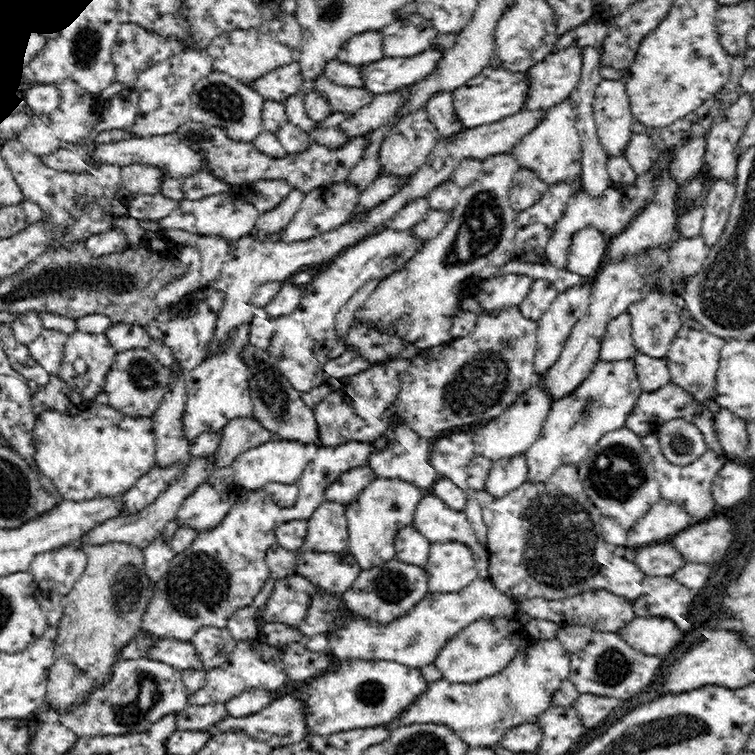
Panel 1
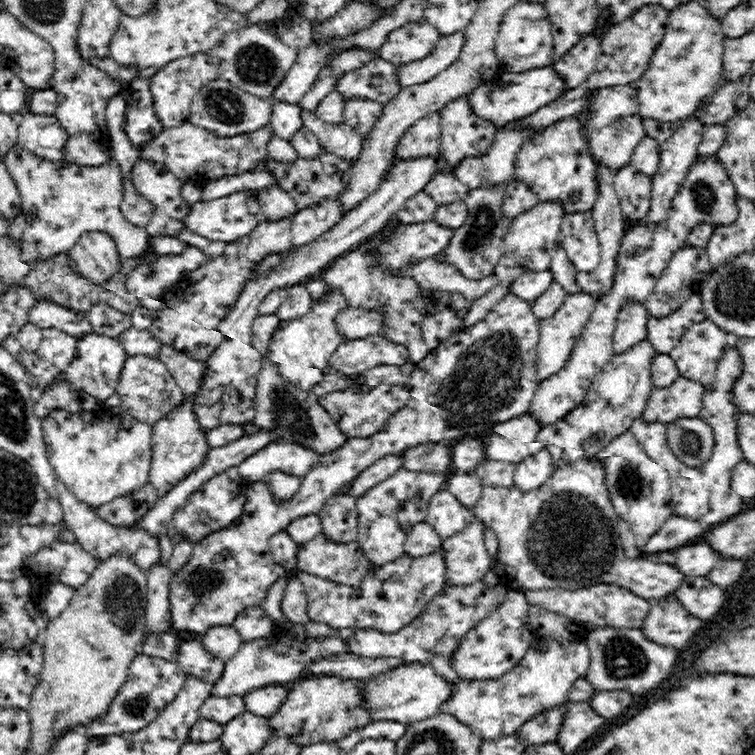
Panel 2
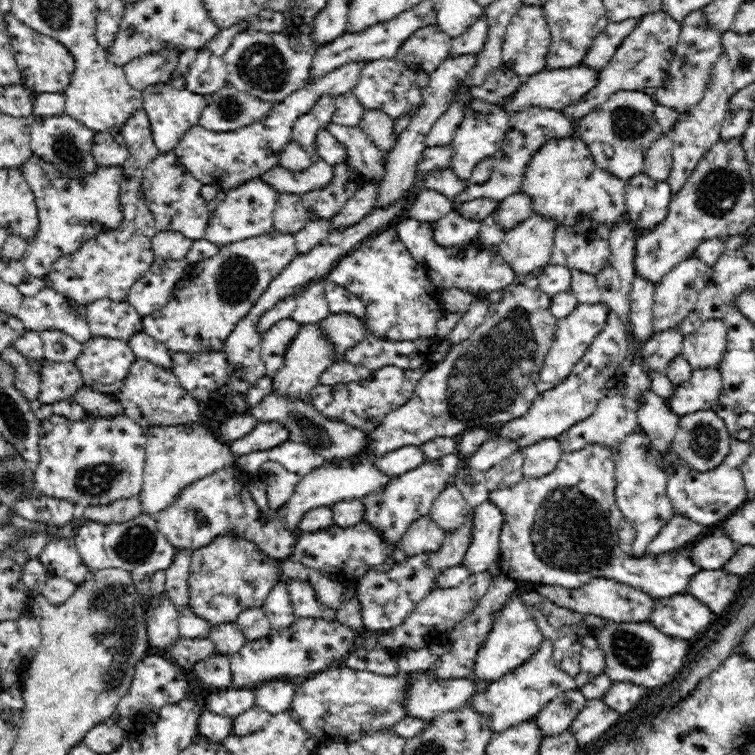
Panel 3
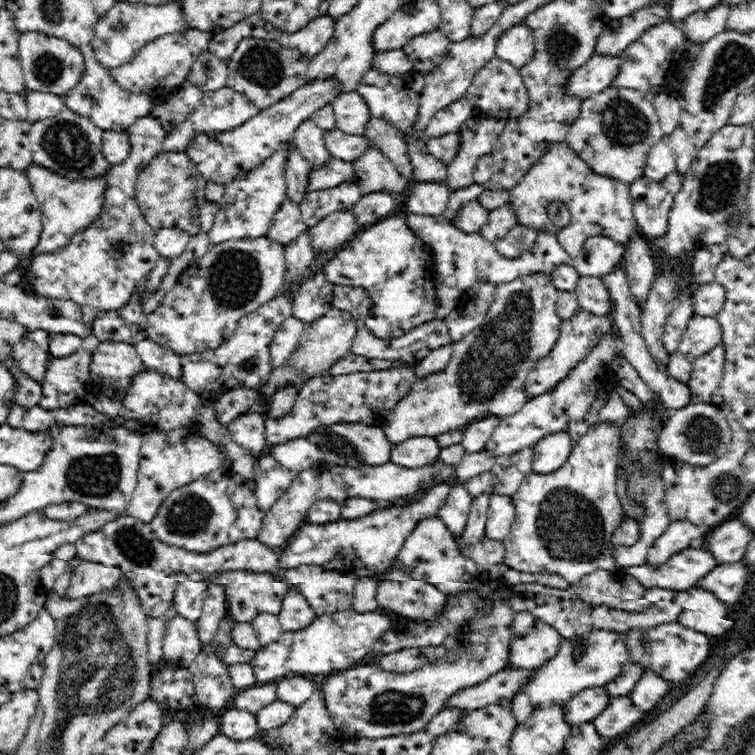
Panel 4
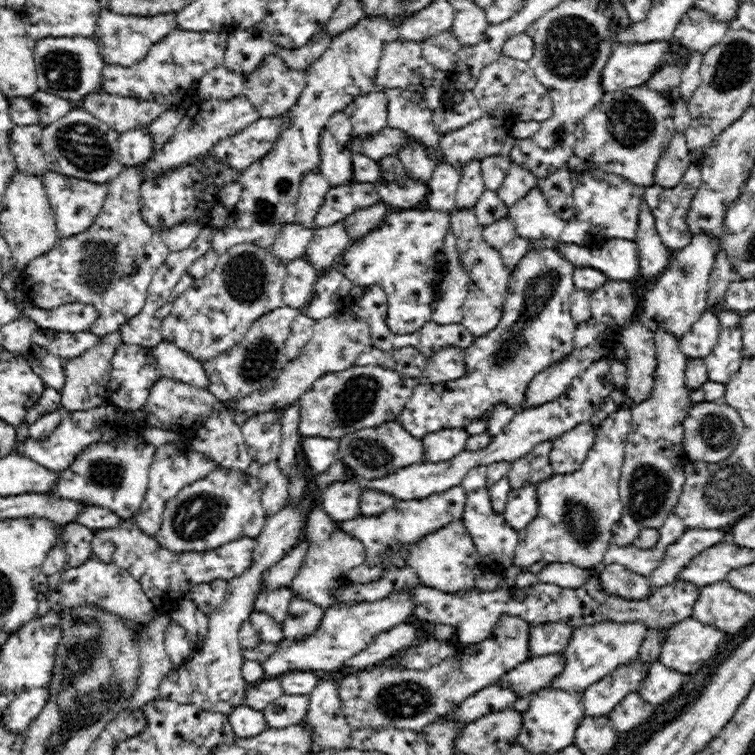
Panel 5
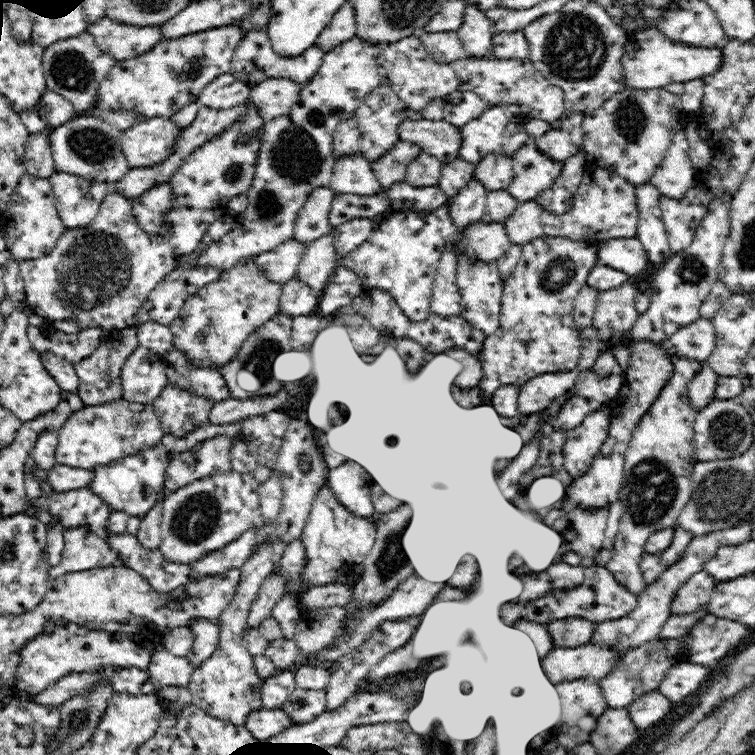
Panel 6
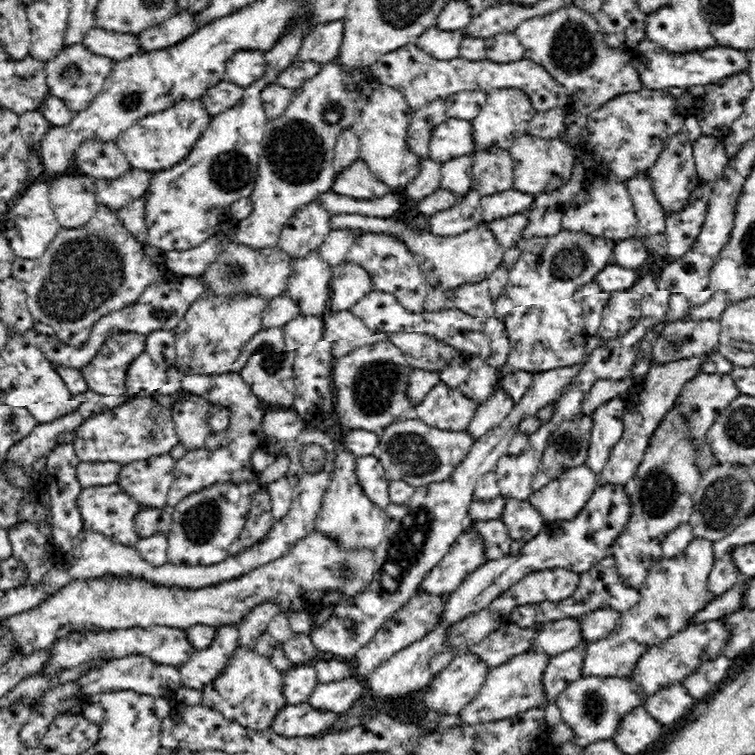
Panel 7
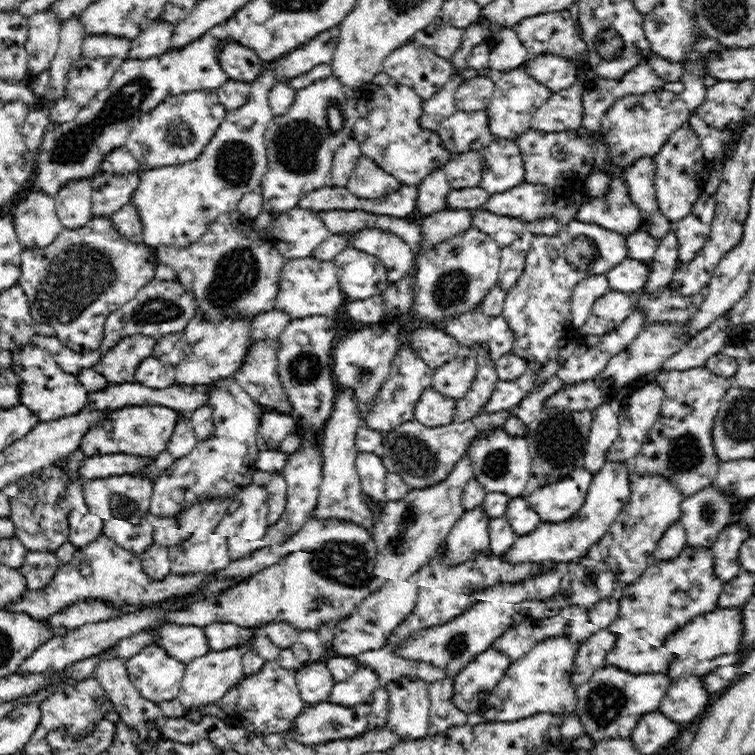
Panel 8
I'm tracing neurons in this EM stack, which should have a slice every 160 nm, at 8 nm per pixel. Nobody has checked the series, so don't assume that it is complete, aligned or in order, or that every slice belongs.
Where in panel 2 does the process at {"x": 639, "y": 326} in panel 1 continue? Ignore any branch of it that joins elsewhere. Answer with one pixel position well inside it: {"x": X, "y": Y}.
{"x": 665, "y": 333}

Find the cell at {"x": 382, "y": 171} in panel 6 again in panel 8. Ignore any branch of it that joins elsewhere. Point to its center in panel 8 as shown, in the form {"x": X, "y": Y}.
{"x": 442, "y": 105}

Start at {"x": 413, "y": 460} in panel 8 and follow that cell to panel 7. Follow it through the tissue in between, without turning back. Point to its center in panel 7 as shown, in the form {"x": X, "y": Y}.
{"x": 411, "y": 451}

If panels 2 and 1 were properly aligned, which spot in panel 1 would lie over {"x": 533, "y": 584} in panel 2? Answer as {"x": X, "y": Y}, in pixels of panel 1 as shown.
{"x": 533, "y": 586}

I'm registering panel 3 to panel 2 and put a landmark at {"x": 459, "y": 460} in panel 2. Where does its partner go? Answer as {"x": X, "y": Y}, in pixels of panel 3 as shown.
{"x": 454, "y": 458}

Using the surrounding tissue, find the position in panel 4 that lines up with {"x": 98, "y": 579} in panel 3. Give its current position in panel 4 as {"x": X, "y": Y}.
{"x": 104, "y": 580}

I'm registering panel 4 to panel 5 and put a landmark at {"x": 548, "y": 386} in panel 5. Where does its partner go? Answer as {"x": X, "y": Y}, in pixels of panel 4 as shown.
{"x": 542, "y": 385}

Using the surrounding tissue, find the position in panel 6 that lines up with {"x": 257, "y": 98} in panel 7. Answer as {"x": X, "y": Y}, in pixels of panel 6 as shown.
{"x": 264, "y": 97}

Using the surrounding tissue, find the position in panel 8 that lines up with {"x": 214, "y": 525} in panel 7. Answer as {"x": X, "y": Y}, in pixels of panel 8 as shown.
{"x": 200, "y": 524}

